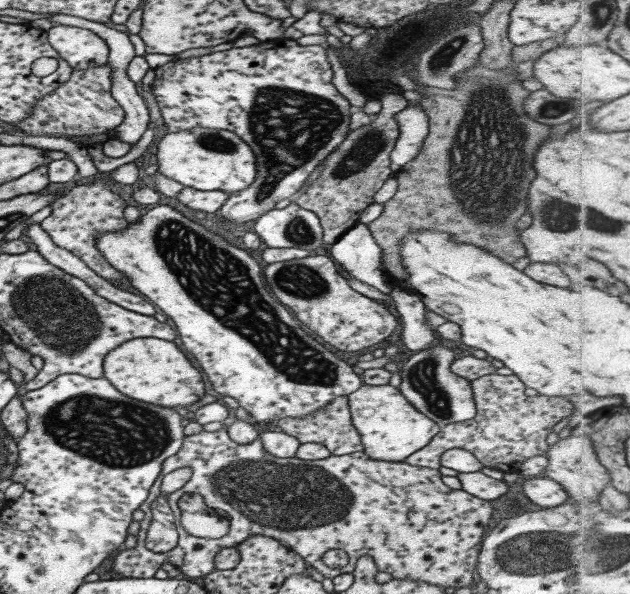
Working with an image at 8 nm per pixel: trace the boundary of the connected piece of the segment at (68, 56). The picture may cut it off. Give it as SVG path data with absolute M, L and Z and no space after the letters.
M60 24L48 30L48 42L73 69L108 63L108 43L92 30Z

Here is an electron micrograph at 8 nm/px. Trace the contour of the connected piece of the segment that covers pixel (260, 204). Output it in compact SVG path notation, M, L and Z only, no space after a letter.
M280 37L279 39L272 39L269 41L260 41L258 44L248 47L236 48L231 47L228 50L212 52L203 56L192 58L174 58L166 62L163 66L158 66L154 69L154 81L151 86L152 93L157 100L159 109L161 111L161 118L170 132L178 132L182 130L192 129L194 127L206 127L222 130L229 130L235 132L246 144L250 145L254 156L256 156L256 164L258 166L258 175L250 187L230 194L228 201L220 208L220 214L224 219L234 222L236 224L250 224L256 221L259 216L275 209L275 205L286 199L292 199L303 186L304 182L316 166L321 164L327 156L336 149L340 143L344 142L347 131L350 128L350 114L353 107L348 103L348 100L340 94L332 83L332 65L328 61L326 55L325 45L310 45L300 46L298 41Z

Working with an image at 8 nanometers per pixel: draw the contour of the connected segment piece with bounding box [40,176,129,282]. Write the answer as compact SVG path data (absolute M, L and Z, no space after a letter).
M93 178L92 182L76 185L64 197L57 198L51 205L53 212L42 220L41 227L51 237L54 244L69 250L78 259L81 259L95 274L107 281L124 280L122 272L116 271L102 255L96 242L105 233L124 231L129 223L124 218L127 204L118 194L108 189L111 180Z

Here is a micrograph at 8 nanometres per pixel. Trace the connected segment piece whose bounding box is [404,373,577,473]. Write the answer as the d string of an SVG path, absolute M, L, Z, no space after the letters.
M490 373L470 381L474 391L476 416L463 423L450 423L441 427L438 434L420 450L414 452L404 462L421 468L441 468L441 454L450 448L462 448L471 452L484 467L510 472L527 458L547 452L548 434L555 429L565 429L577 419L575 406L566 397L527 396L525 384L515 375Z

